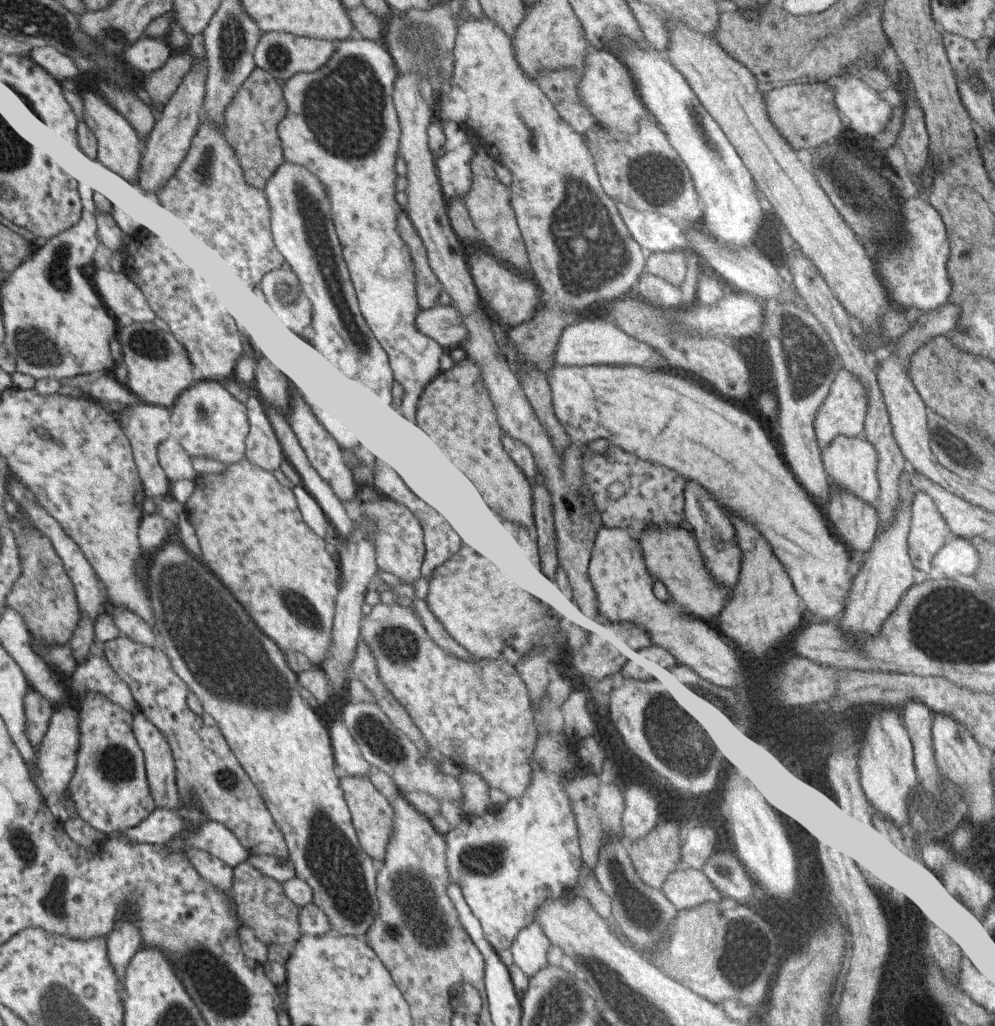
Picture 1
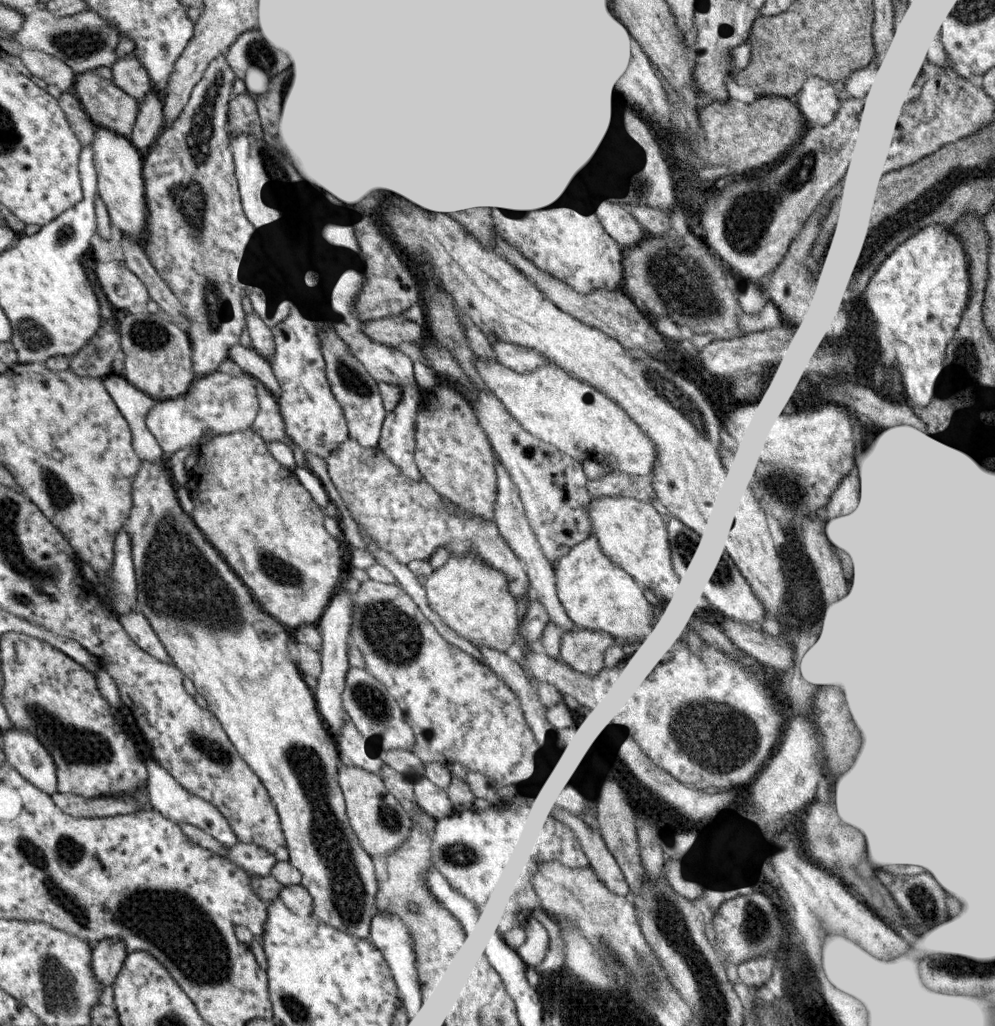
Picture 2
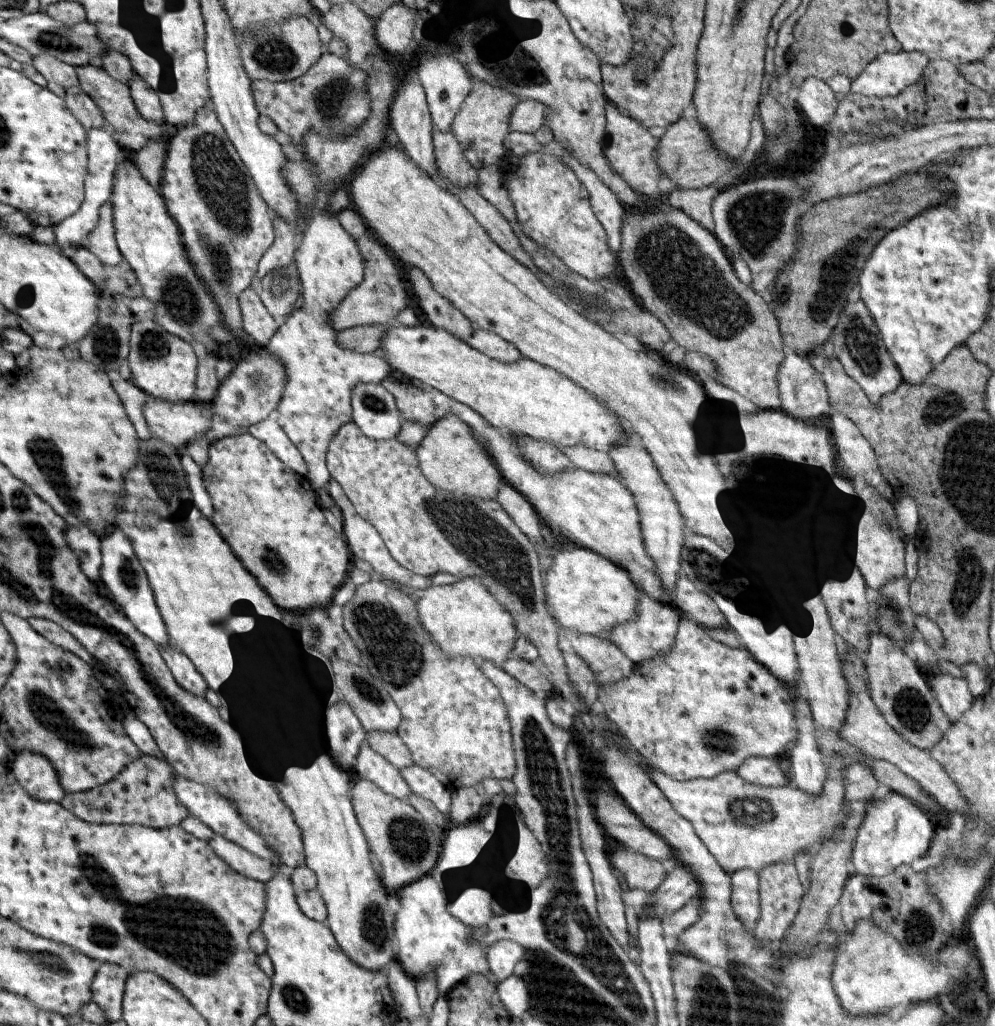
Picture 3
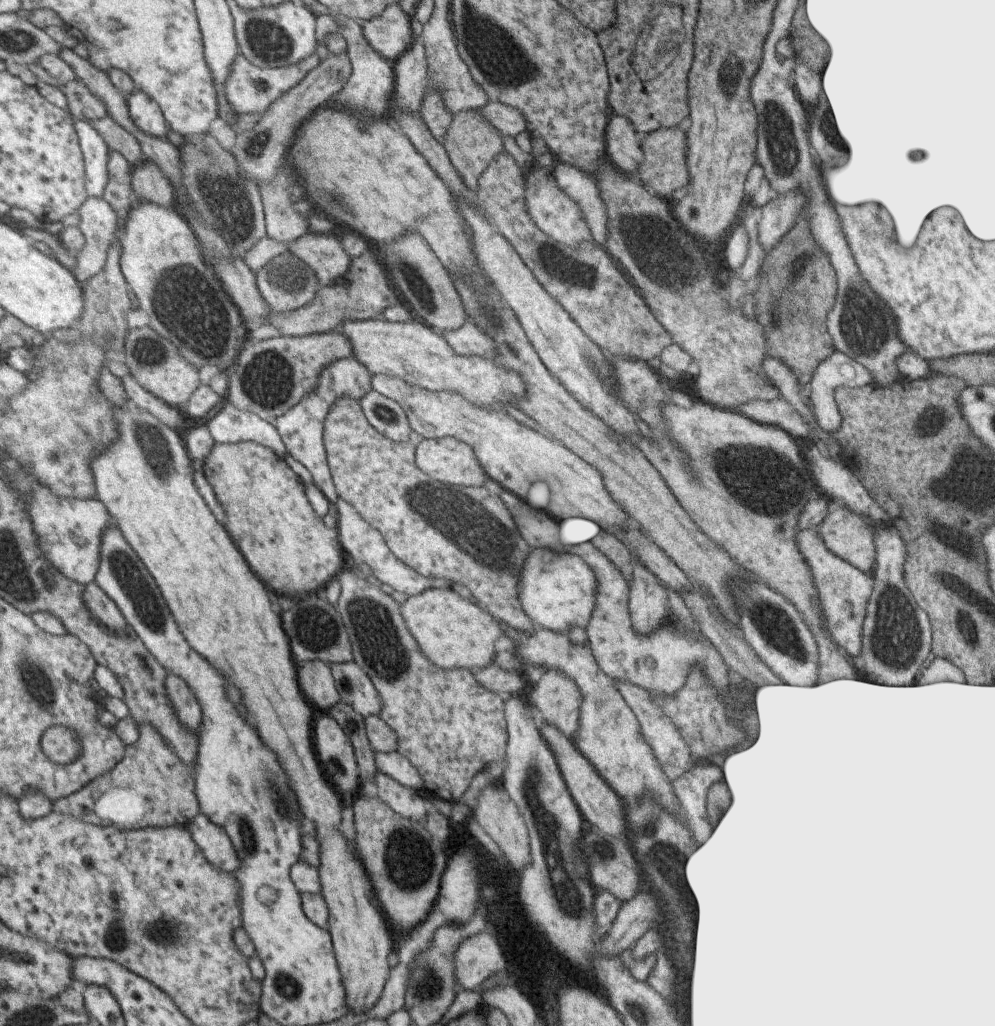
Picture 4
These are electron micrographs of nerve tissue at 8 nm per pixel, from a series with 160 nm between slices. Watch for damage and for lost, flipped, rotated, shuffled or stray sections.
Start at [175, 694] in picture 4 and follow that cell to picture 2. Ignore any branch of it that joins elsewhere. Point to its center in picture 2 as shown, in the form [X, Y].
[137, 625]

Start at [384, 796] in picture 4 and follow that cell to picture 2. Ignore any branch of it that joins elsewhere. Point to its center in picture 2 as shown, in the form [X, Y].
[352, 745]

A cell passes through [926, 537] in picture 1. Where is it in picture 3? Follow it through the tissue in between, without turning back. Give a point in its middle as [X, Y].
[875, 544]

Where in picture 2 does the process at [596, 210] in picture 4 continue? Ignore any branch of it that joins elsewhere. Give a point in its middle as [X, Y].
[625, 231]

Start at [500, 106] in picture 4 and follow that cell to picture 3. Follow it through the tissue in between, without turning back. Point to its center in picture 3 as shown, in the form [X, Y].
[529, 115]

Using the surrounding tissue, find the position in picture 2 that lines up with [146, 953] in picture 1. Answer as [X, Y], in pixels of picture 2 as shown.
[143, 934]

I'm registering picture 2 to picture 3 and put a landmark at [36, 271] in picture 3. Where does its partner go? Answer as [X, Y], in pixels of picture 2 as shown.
[29, 268]

